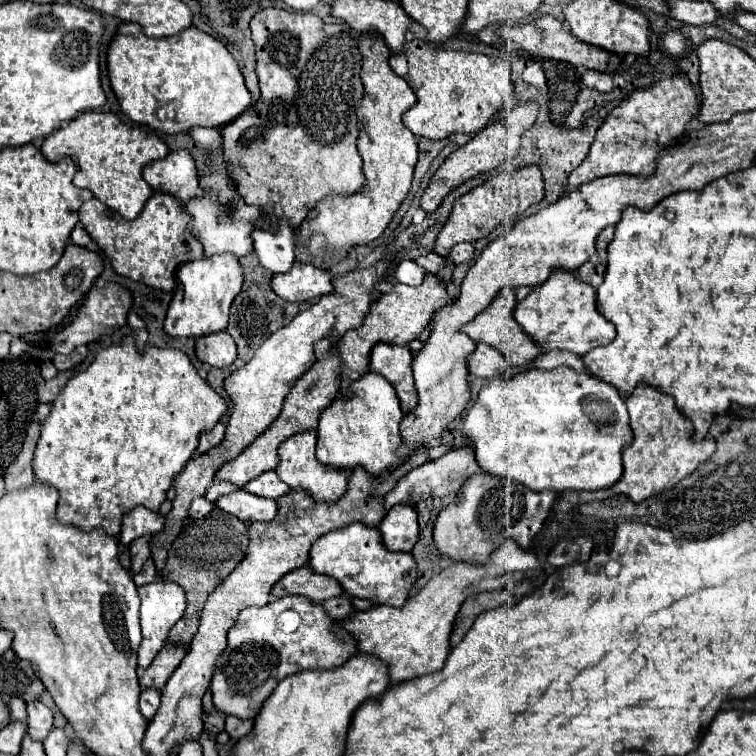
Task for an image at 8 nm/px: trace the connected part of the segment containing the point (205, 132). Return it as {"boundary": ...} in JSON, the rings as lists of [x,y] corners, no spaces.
{"boundary":[[[201,126],[191,128],[191,130],[189,130],[189,136],[191,136],[195,142],[199,142],[201,148],[207,150],[207,152],[217,152],[219,146],[221,146],[221,136],[219,136],[219,132],[213,130],[213,128],[201,128]]]}

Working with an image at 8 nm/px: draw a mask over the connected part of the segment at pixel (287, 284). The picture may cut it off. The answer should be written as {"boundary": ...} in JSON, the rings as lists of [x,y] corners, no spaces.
{"boundary":[[[295,262],[295,266],[289,272],[275,274],[271,286],[275,294],[287,302],[317,300],[333,292],[331,272],[305,262]]]}

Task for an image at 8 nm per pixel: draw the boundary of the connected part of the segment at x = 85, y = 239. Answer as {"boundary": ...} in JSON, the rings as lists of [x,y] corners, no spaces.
{"boundary":[[[77,224],[75,226],[75,230],[73,230],[73,234],[71,234],[71,242],[73,244],[77,244],[77,246],[81,246],[81,248],[87,248],[93,240],[89,238],[89,234],[85,232],[85,228],[81,226],[81,224]]]}

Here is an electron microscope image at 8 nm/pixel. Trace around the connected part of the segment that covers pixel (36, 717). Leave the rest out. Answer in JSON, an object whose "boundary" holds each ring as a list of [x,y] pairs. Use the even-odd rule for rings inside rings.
{"boundary":[[[41,700],[27,702],[27,726],[29,736],[39,742],[43,742],[45,736],[53,730],[53,714]]]}

